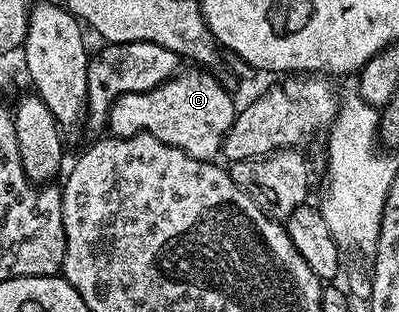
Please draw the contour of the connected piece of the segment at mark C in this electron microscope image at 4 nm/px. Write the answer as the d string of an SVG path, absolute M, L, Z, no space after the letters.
M203 68L191 69L195 70L185 71L186 69L184 69L182 72L176 73L175 77L170 78L169 81L161 83L152 90L136 94L122 94L111 106L107 117L110 133L116 138L128 138L134 134L152 134L157 136L157 140L161 140L173 148L181 148L181 152L185 152L197 160L209 162L218 159L225 136L235 119L237 105L235 106L234 100L231 99L232 91L224 86L214 73Z

